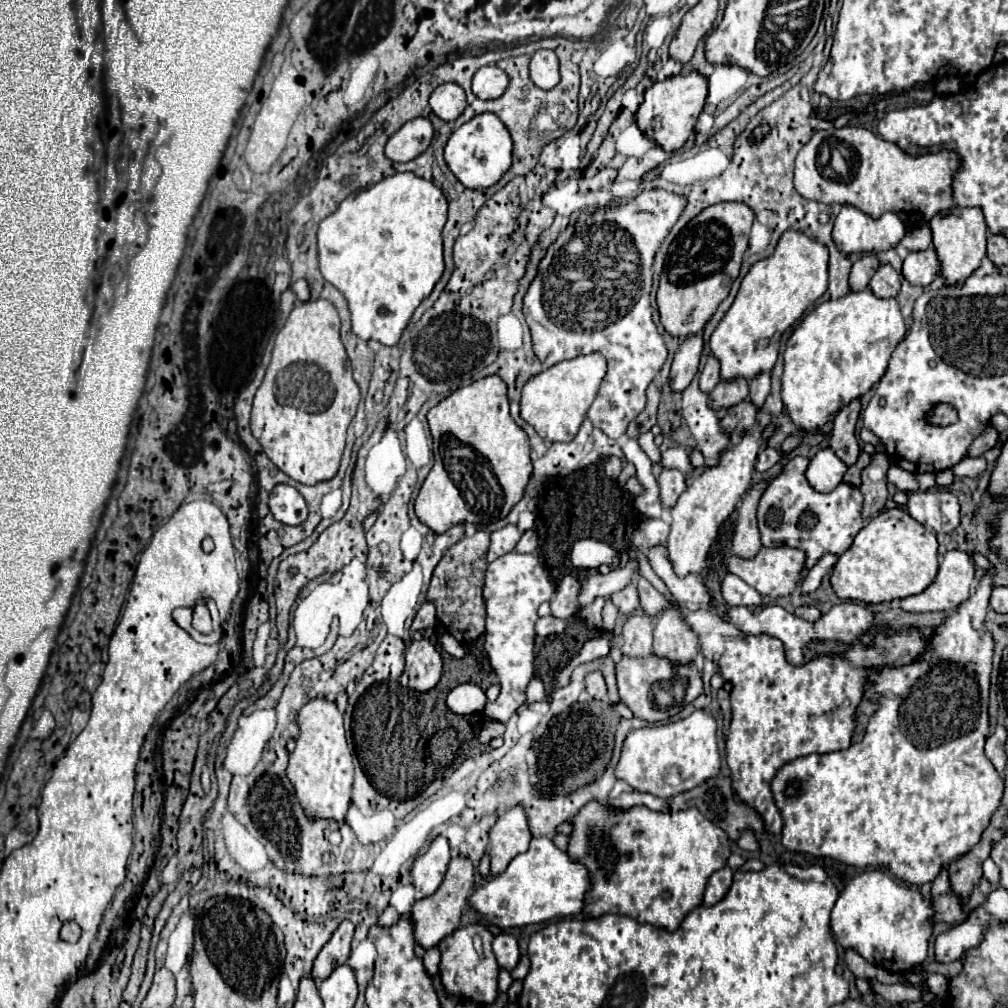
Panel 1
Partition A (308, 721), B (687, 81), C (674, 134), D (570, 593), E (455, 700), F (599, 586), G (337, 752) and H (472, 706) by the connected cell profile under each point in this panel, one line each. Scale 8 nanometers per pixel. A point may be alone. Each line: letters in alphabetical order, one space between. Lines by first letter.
A G
B C
D
E H
F

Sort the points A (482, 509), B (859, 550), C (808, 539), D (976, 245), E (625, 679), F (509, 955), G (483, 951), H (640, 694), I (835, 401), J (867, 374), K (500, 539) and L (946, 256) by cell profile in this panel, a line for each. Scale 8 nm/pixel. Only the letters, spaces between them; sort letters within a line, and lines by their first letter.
A
B
C
D L
E H
F
G
I J
K

